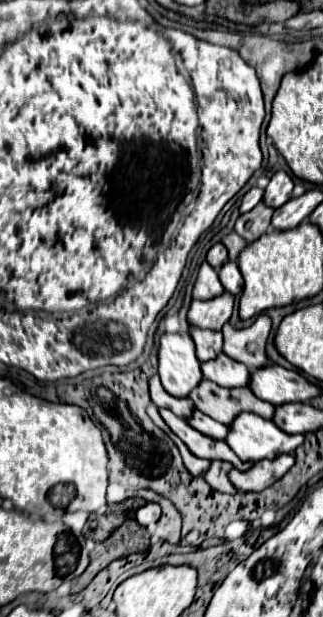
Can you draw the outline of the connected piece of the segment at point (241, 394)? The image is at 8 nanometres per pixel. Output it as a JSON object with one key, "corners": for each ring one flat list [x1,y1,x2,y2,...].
{"corners":[[201,381,201,385,191,391,189,399,195,401,199,411,225,425,231,425,237,413,257,413,263,419,273,419,275,413,275,405,261,401,251,389,225,389,213,385,213,381]]}

